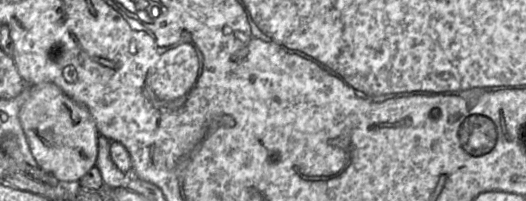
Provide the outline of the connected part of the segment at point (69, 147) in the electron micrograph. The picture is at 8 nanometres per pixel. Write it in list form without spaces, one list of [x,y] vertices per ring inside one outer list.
[[[45,82],[27,85],[29,97],[19,111],[19,119],[38,167],[62,183],[79,184],[82,177],[96,166],[99,131],[90,111],[66,95],[57,85]]]

